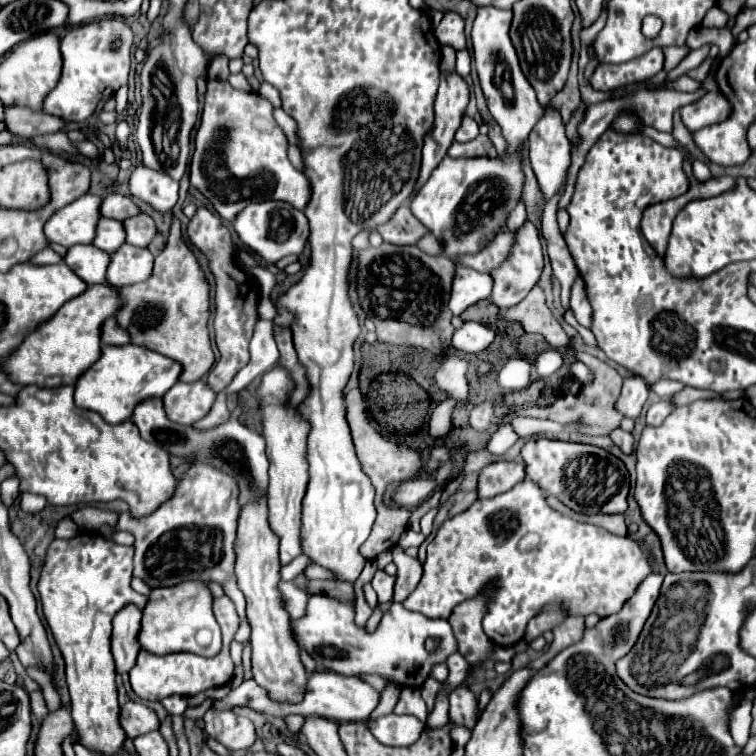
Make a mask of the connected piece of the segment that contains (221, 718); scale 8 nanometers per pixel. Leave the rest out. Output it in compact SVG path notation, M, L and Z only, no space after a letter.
M210 708L204 714L204 722L208 736L222 742L228 750L248 750L256 740L254 724L232 710Z

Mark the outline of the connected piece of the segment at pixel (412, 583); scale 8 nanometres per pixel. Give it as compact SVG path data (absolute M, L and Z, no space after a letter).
M400 546L392 550L392 556L394 564L398 566L398 576L394 584L394 602L404 602L404 598L418 586L422 578L422 564L418 562L418 558L408 556Z

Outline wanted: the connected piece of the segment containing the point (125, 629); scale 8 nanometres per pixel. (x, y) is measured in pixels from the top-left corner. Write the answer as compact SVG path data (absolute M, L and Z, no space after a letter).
M126 606L122 612L114 616L114 630L112 630L112 656L116 660L116 672L122 674L130 670L136 662L140 644L138 644L138 634L140 634L140 620L142 612L136 606Z

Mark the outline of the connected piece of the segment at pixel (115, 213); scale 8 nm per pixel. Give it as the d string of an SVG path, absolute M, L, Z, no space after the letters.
M110 194L102 200L102 214L106 218L114 218L114 220L124 222L126 218L132 218L140 212L142 210L132 202L132 198L122 196L122 194Z

